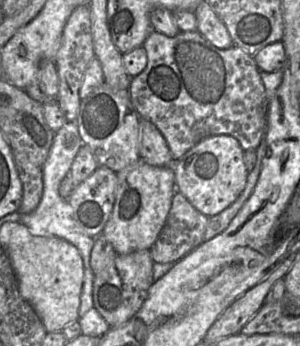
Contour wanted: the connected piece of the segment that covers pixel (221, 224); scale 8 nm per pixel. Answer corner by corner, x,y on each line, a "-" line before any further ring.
256,158
254,167
247,175
245,188
239,197
222,212
209,217
204,233
204,241
210,240
216,235
222,233
229,226
232,219
236,216
236,214
251,195
258,181
260,172
260,161
258,161
258,158

